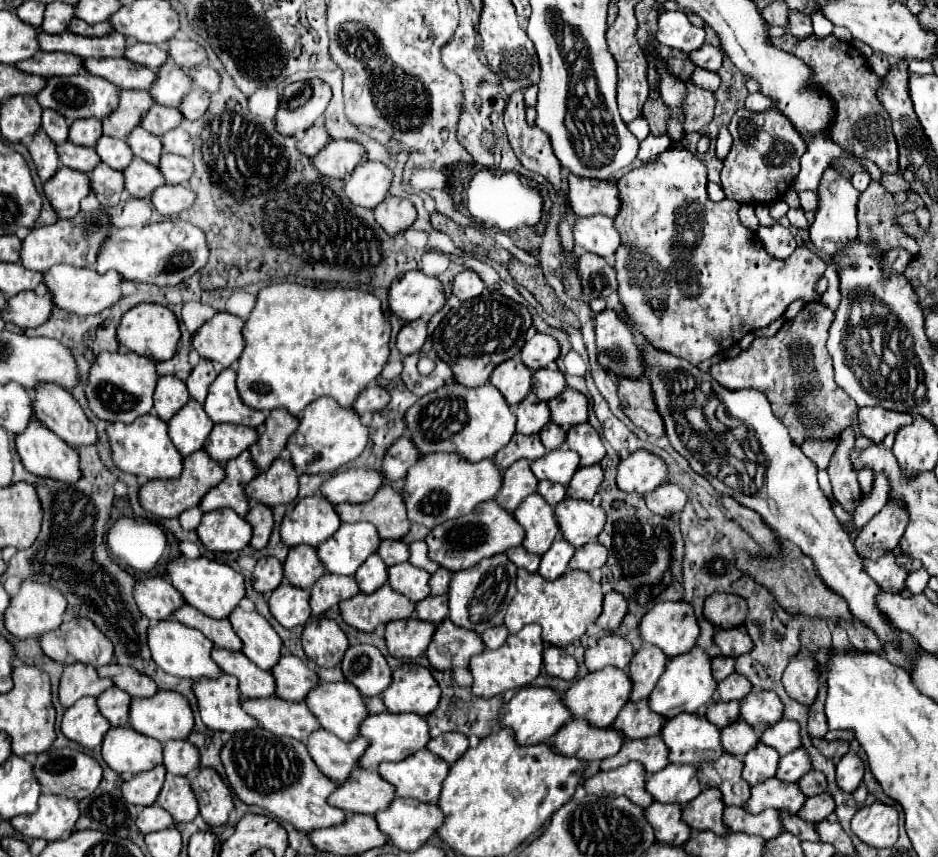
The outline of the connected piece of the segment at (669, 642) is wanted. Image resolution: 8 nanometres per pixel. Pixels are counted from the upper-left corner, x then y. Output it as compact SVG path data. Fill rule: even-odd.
M664 601L654 605L638 625L640 637L660 647L670 659L690 651L700 635L696 613L688 601Z

